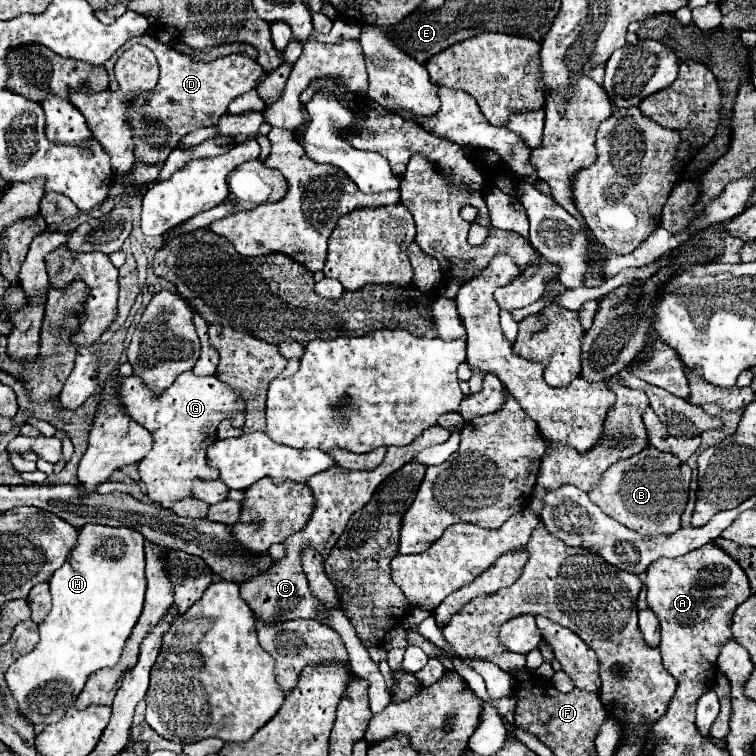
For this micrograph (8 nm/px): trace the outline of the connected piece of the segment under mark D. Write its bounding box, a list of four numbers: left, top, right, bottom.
[121,35,265,163]

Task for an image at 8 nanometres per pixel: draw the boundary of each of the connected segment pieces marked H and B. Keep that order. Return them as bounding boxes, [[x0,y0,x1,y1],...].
[[5,525,146,725],[589,447,691,535]]

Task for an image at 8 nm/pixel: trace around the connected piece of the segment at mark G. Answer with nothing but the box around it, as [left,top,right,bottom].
[113,371,243,507]

